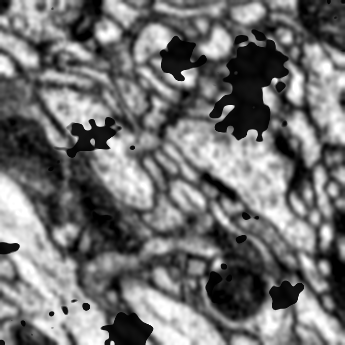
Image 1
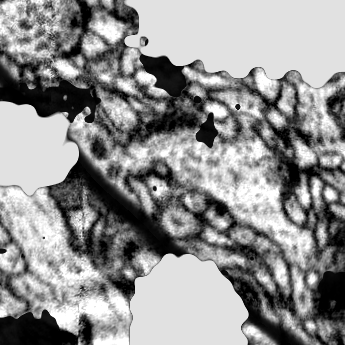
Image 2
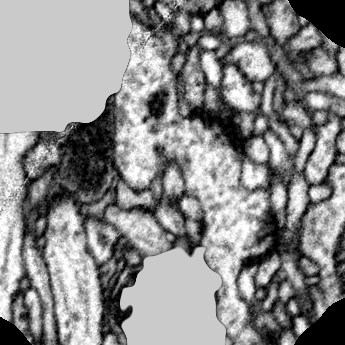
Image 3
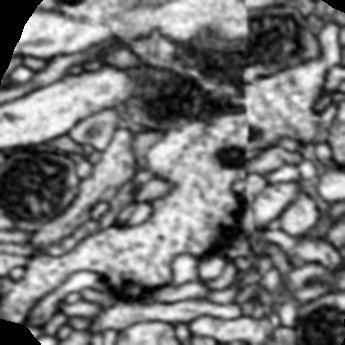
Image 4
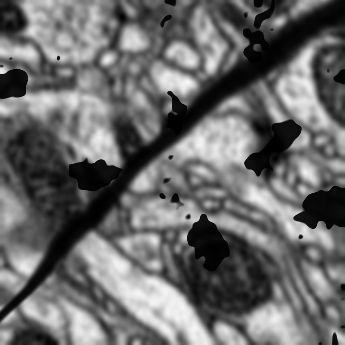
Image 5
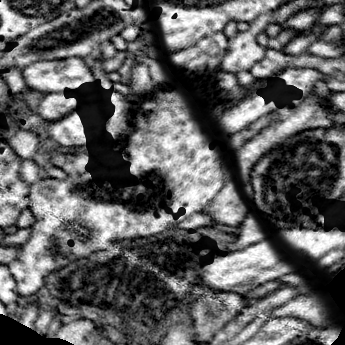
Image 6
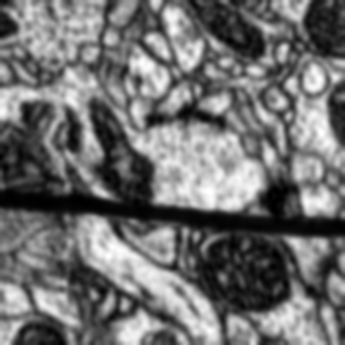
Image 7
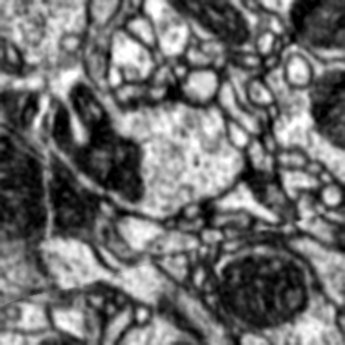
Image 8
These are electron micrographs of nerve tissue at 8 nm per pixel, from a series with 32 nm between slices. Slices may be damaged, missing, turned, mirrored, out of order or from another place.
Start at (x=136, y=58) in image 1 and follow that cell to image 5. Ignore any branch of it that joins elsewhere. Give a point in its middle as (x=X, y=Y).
(x=179, y=53)

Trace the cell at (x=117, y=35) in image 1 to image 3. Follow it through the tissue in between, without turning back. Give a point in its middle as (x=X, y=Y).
(x=212, y=20)

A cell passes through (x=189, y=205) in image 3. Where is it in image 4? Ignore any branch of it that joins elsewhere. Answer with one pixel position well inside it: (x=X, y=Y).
(x=143, y=210)

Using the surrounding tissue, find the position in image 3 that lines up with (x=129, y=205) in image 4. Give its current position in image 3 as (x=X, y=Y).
(x=182, y=220)

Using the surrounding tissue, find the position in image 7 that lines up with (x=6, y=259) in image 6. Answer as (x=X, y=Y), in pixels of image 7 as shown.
(x=5, y=79)

